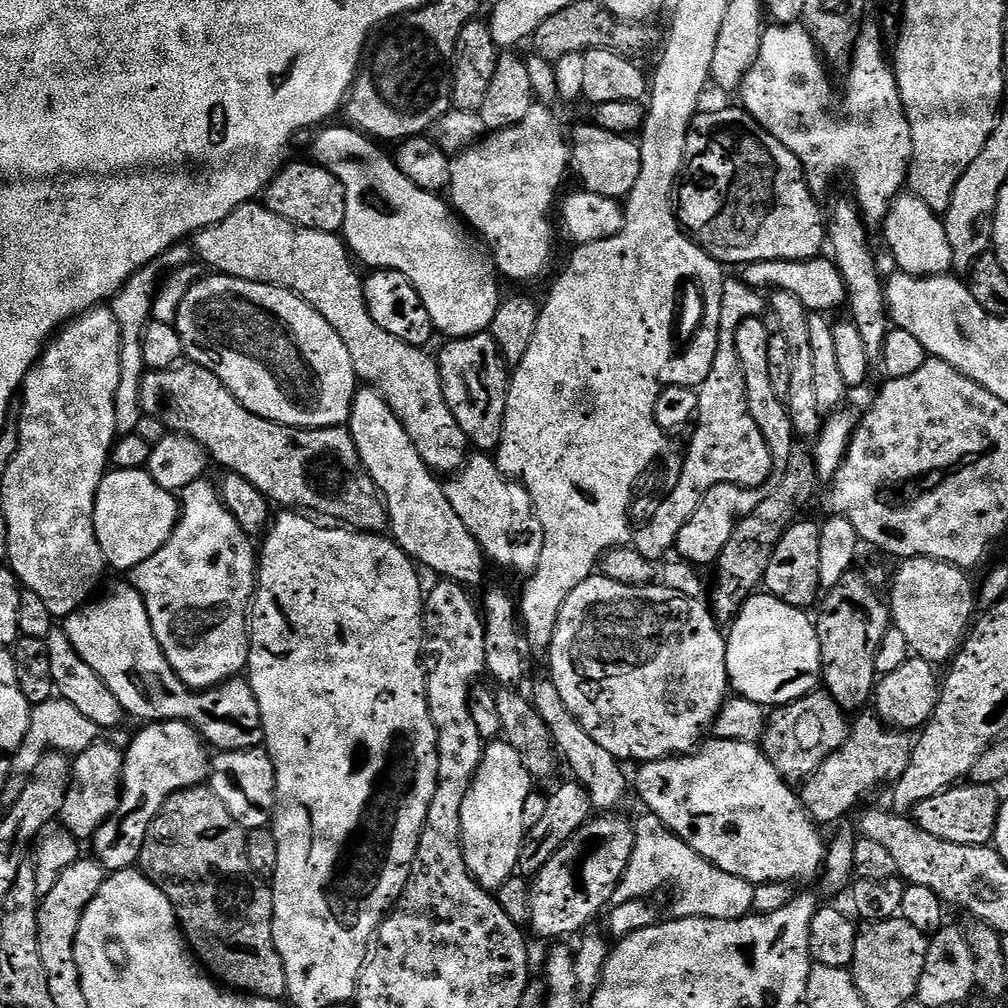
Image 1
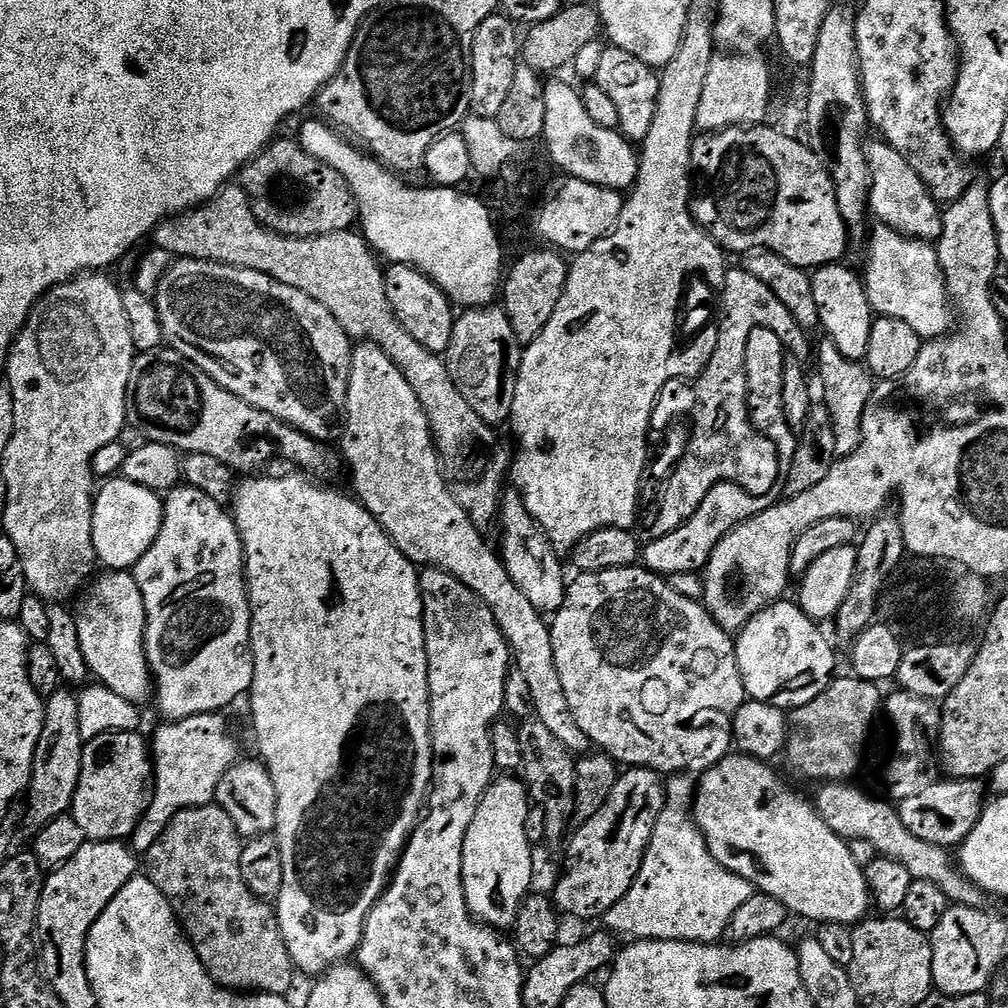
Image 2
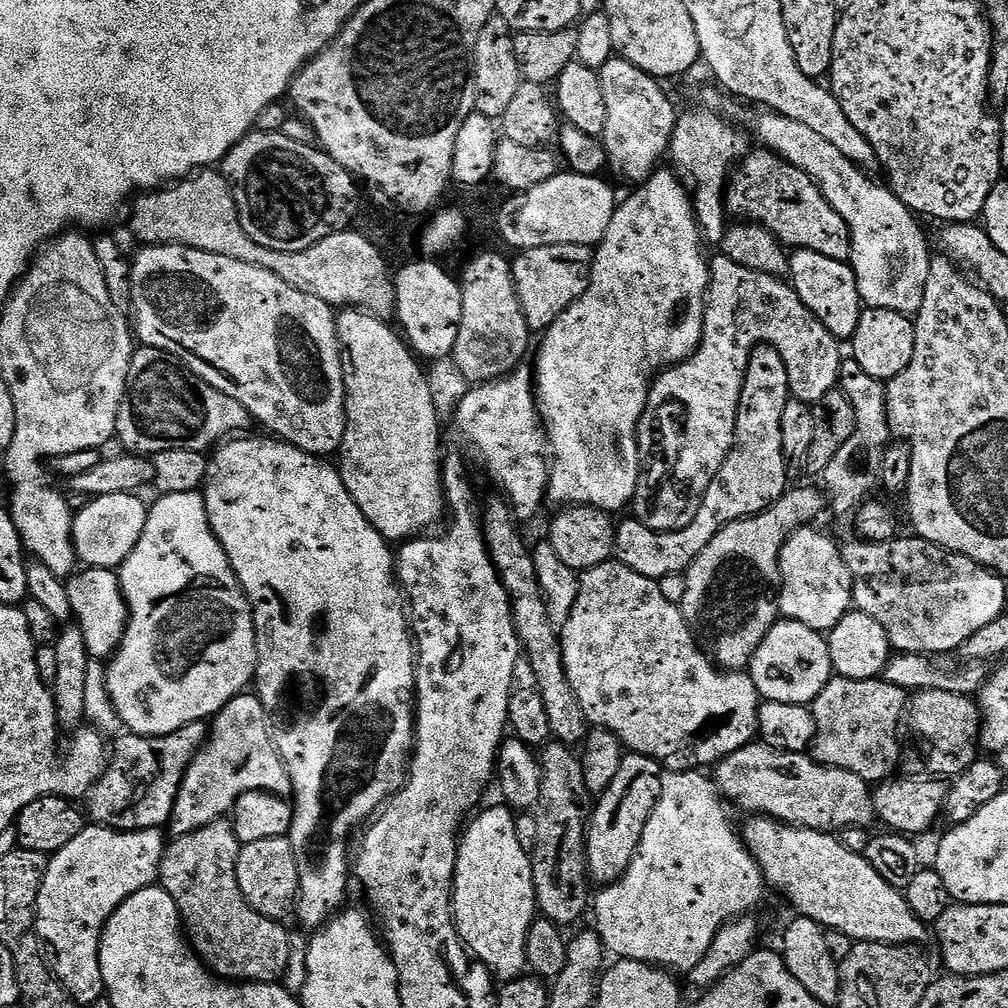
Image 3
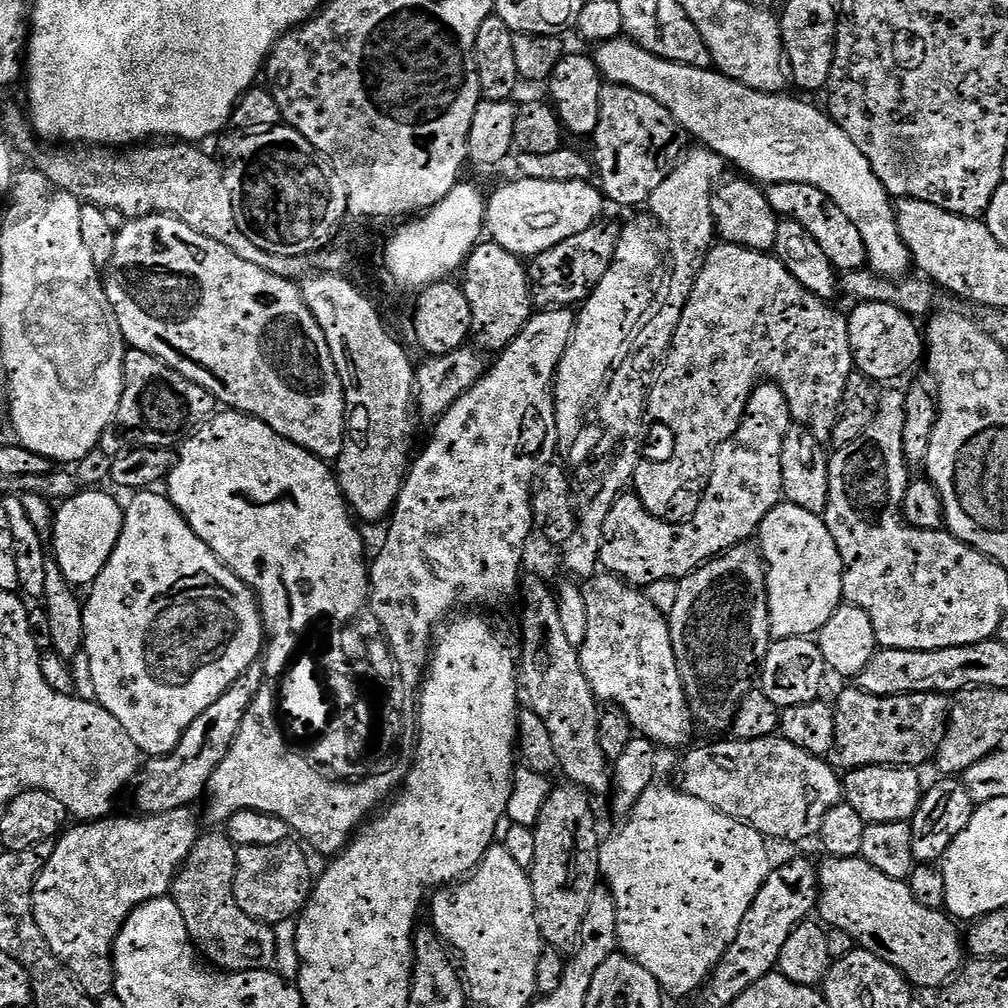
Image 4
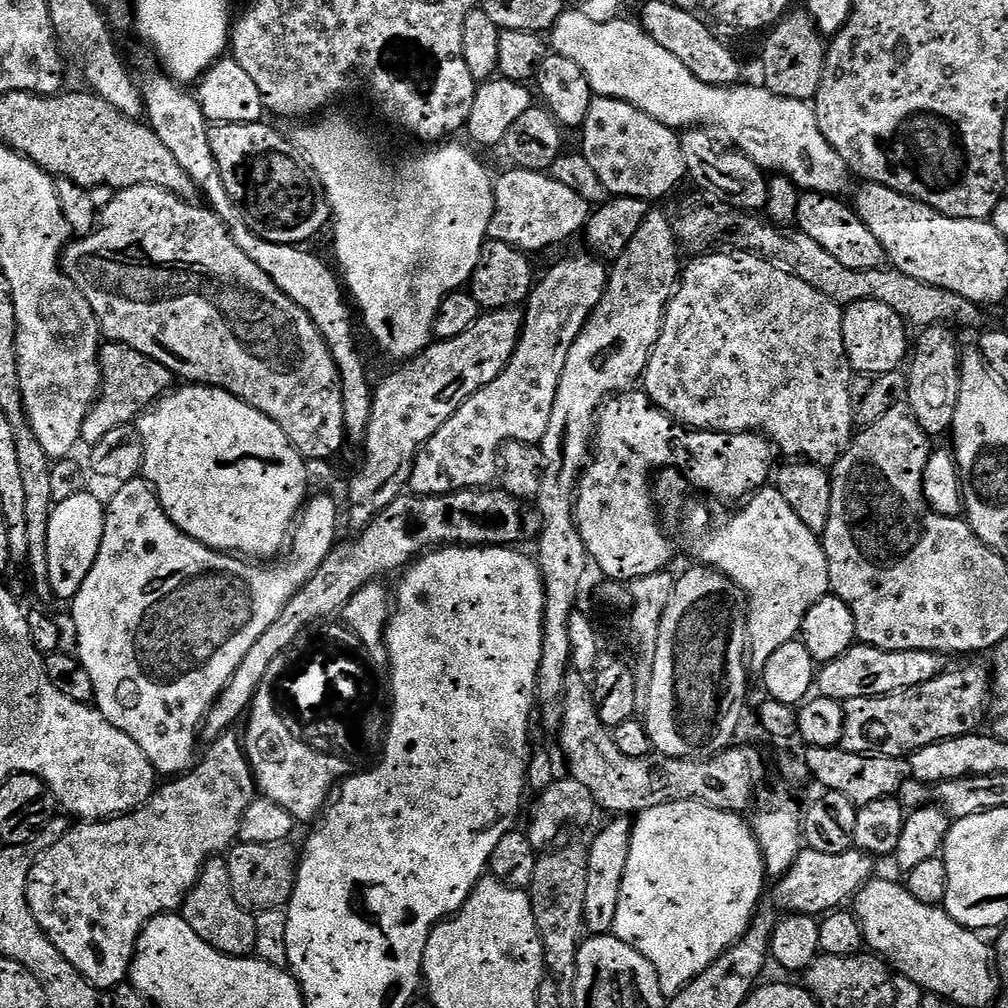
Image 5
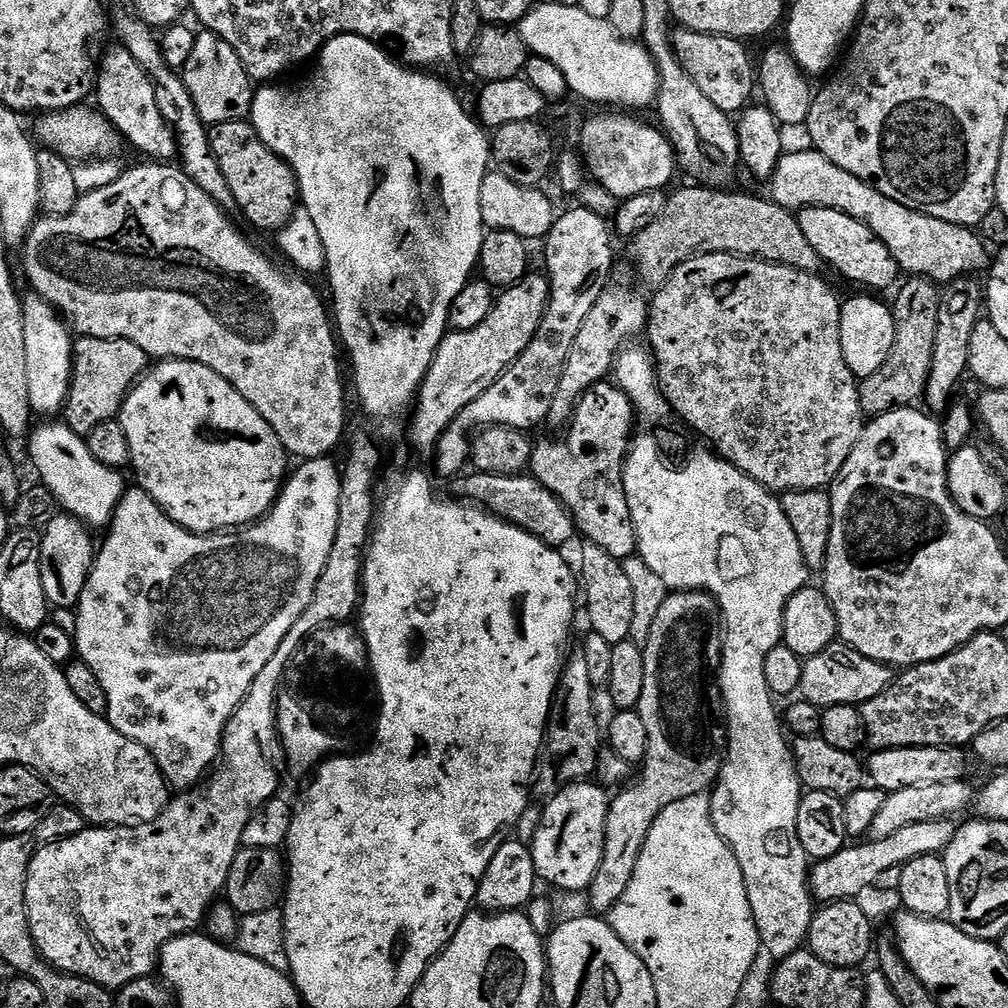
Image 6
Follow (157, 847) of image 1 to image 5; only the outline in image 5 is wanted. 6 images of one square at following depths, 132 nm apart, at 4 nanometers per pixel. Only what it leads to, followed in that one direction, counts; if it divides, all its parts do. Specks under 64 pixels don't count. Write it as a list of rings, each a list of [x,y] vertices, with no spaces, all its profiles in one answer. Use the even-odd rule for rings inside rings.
[[[213,858],[200,871],[196,884],[184,899],[182,915],[189,932],[198,934],[202,942],[214,946],[214,950],[227,956],[251,957],[256,951],[256,919],[251,911],[238,906],[234,890],[230,886],[230,870],[224,858]]]

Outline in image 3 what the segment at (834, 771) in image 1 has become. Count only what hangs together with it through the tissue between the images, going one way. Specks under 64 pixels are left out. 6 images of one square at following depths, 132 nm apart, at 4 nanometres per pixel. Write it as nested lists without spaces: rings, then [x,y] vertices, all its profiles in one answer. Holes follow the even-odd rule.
[[[922,690],[911,697],[906,709],[906,728],[916,735],[912,749],[905,751],[902,756],[902,768],[909,776],[924,778],[957,778],[976,759],[980,742],[980,706],[972,696],[950,694],[946,690]]]

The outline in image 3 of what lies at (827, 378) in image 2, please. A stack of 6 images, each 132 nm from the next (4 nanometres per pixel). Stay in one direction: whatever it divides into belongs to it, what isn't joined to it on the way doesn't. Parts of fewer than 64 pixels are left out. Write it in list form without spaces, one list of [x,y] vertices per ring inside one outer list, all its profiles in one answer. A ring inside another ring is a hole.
[[[844,358],[841,362],[838,387],[846,394],[846,398],[850,398],[850,406],[854,406],[854,434],[850,434],[850,442],[846,442],[846,446],[834,454],[830,466],[826,466],[822,473],[822,488],[830,508],[844,516],[847,512],[848,515],[855,513],[880,484],[884,449],[890,443],[886,410],[888,389],[885,381],[870,378],[870,374],[866,374],[866,370],[862,370],[862,366],[858,366],[858,362],[851,358]]]

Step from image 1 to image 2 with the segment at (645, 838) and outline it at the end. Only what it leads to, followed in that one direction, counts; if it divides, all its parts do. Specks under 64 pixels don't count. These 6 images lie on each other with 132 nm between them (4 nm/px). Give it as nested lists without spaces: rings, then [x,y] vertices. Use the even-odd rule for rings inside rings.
[[[688,774],[667,777],[664,808],[652,831],[638,878],[634,878],[630,890],[626,890],[620,901],[602,917],[603,923],[608,923],[605,924],[607,931],[617,937],[632,936],[628,938],[633,941],[689,940],[699,944],[715,944],[725,935],[735,911],[754,893],[752,883],[723,868],[710,854],[708,843],[704,841],[704,835],[696,827],[689,811],[696,795],[696,785],[697,781]]]

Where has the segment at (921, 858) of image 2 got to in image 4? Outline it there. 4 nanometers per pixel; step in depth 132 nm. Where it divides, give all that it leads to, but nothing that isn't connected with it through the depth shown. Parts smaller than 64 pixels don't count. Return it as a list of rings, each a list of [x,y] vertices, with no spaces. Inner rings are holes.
[[[779,734],[753,740],[729,738],[686,753],[684,773],[681,774],[680,780],[684,783],[681,784],[683,791],[694,798],[702,798],[722,814],[749,824],[766,838],[773,841],[804,840],[811,832],[812,835],[819,833],[820,820],[832,807],[841,803],[844,794],[841,777],[836,777],[837,769],[831,763],[828,765],[828,762],[827,759],[794,746],[794,742],[785,740]]]

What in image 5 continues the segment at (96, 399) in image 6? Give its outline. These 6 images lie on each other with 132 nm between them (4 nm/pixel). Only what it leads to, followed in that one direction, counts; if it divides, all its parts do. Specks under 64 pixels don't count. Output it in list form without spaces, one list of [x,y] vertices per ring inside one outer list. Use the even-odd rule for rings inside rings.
[[[115,342],[105,343],[100,349],[100,375],[102,383],[98,389],[98,399],[88,411],[80,435],[81,441],[88,446],[102,442],[102,434],[110,434],[110,430],[120,424],[132,424],[174,384],[171,370],[162,366],[162,362]]]

